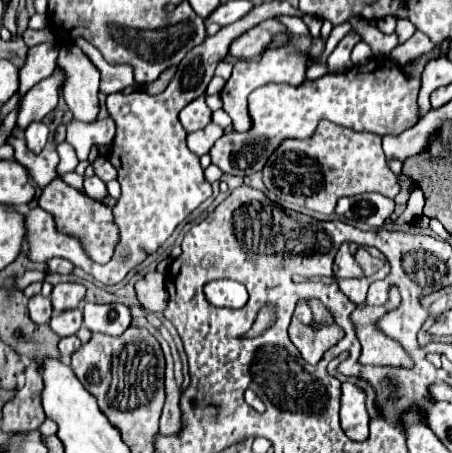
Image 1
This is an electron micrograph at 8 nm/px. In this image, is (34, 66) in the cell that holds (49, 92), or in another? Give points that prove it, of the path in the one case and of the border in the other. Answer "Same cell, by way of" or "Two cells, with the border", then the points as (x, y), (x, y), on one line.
Two cells, with the border (20, 100), (37, 83), (51, 77), (56, 68)

